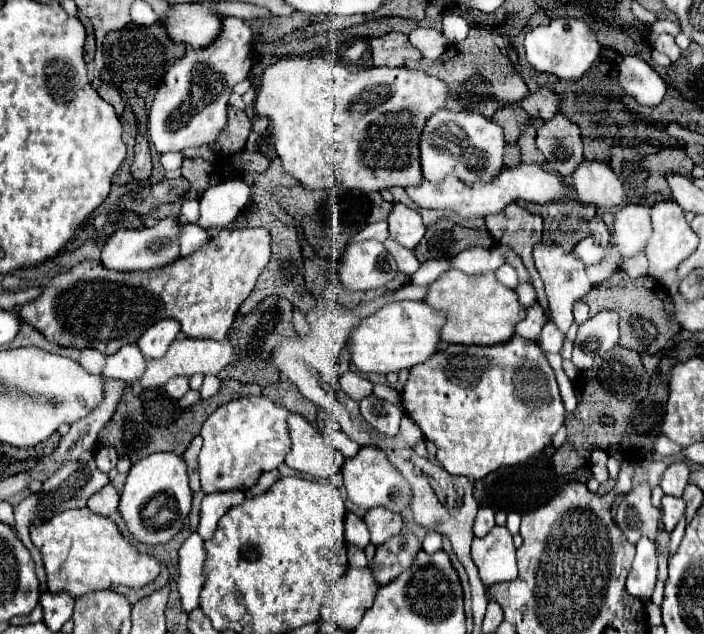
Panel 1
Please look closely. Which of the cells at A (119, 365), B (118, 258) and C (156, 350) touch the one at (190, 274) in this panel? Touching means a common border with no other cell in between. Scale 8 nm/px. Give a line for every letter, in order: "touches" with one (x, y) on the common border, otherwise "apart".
A: touches (121, 347)
B: touches (138, 269)
C: touches (158, 321)

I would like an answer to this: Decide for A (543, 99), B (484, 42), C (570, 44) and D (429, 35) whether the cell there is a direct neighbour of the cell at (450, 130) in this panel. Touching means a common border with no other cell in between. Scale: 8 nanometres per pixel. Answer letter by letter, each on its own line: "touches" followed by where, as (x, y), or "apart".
A: apart
B: touches (468, 112)
C: apart
D: apart

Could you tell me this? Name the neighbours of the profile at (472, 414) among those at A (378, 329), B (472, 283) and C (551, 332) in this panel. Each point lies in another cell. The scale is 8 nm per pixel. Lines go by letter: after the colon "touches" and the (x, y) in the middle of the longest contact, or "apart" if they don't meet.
A: touches (427, 358)
B: touches (479, 345)
C: touches (540, 347)

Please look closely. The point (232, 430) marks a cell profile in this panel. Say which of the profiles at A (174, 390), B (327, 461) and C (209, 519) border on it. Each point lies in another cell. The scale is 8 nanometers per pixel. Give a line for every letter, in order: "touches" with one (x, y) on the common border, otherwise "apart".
A: apart
B: touches (289, 437)
C: touches (226, 492)

